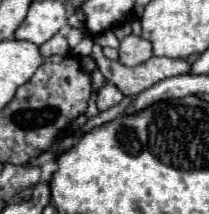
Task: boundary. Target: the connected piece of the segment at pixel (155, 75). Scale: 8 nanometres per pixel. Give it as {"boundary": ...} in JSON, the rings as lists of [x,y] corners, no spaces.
{"boundary":[[[94,44],[94,48],[92,48],[92,58],[96,60],[106,82],[114,84],[124,96],[136,96],[142,90],[150,88],[152,84],[156,84],[164,78],[186,74],[190,70],[190,64],[186,60],[158,58],[158,56],[152,56],[144,64],[128,68],[116,60],[108,60],[102,54],[102,48],[98,44]]]}

